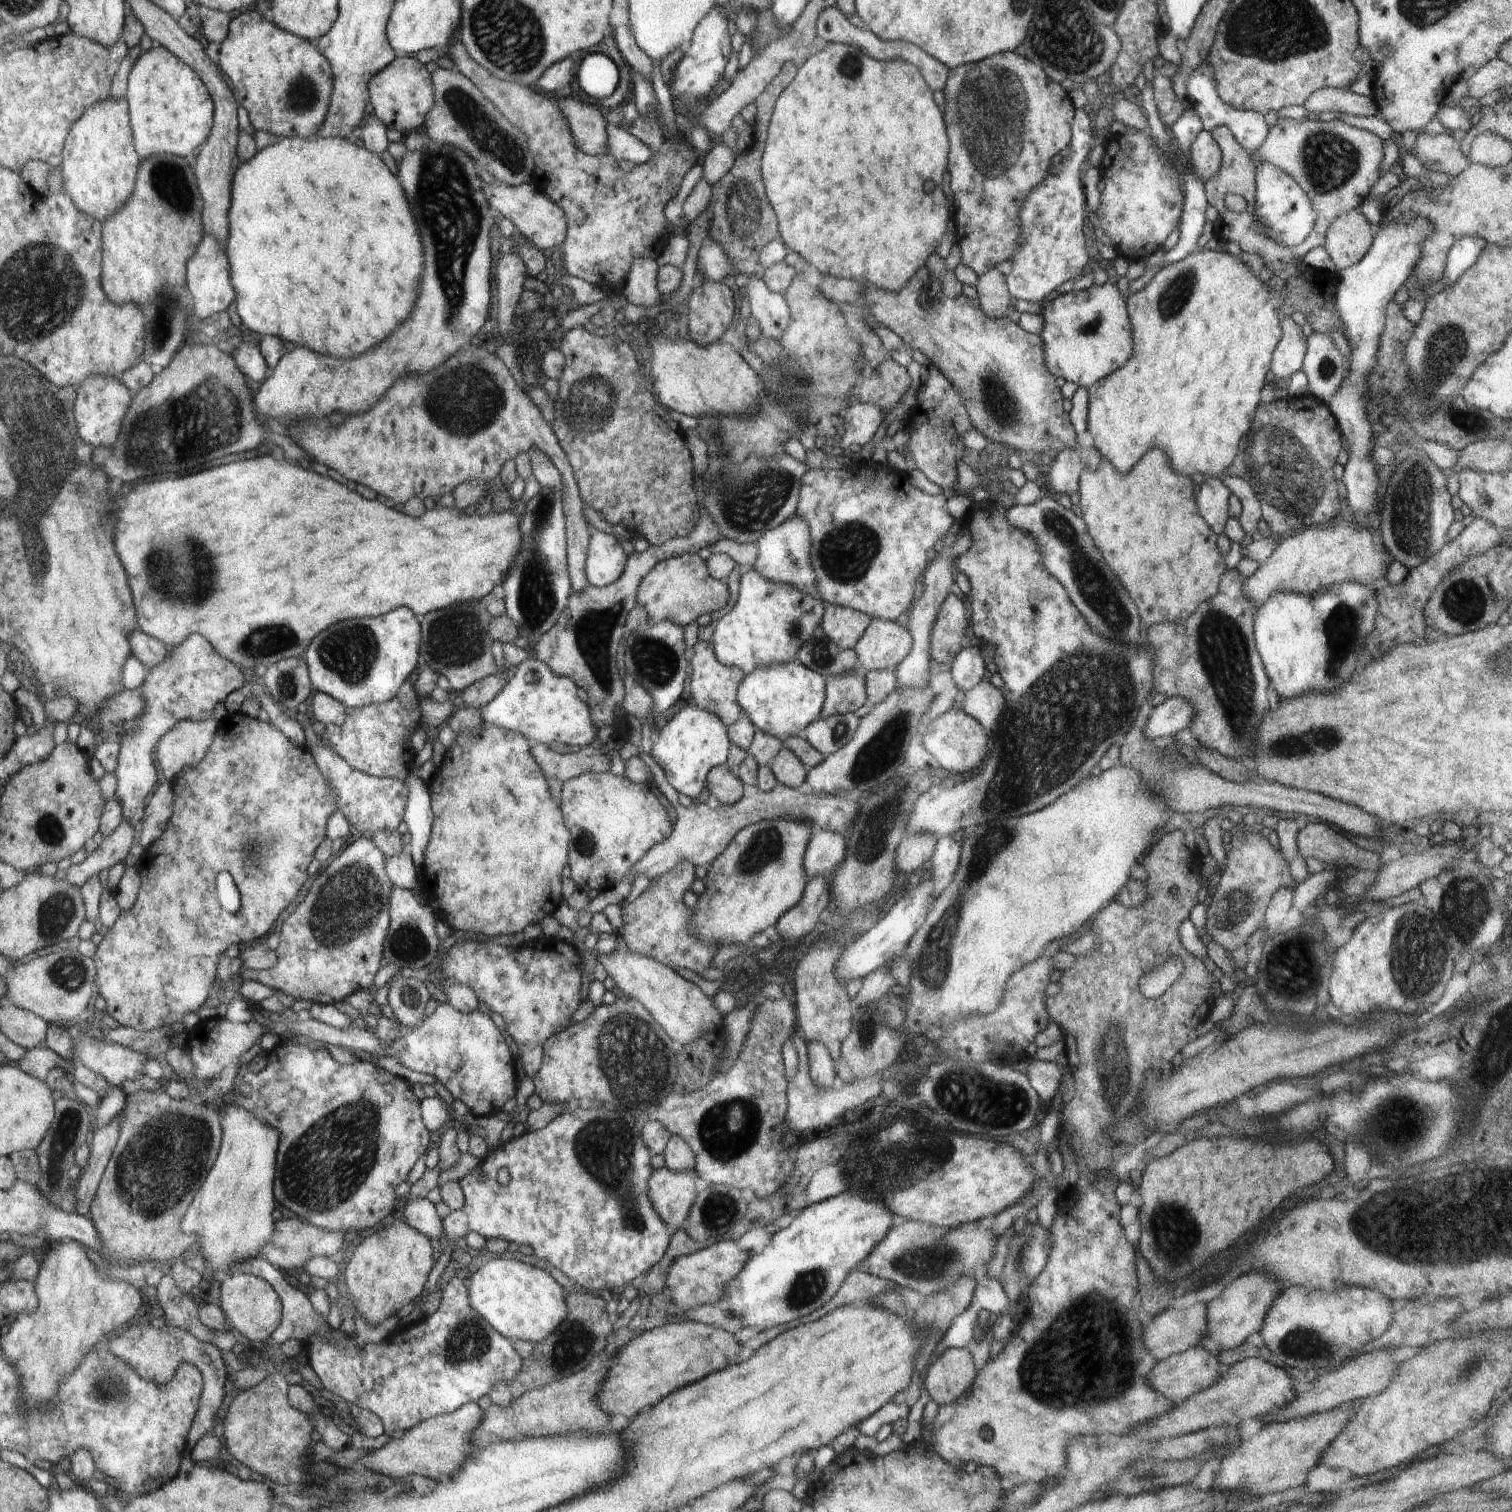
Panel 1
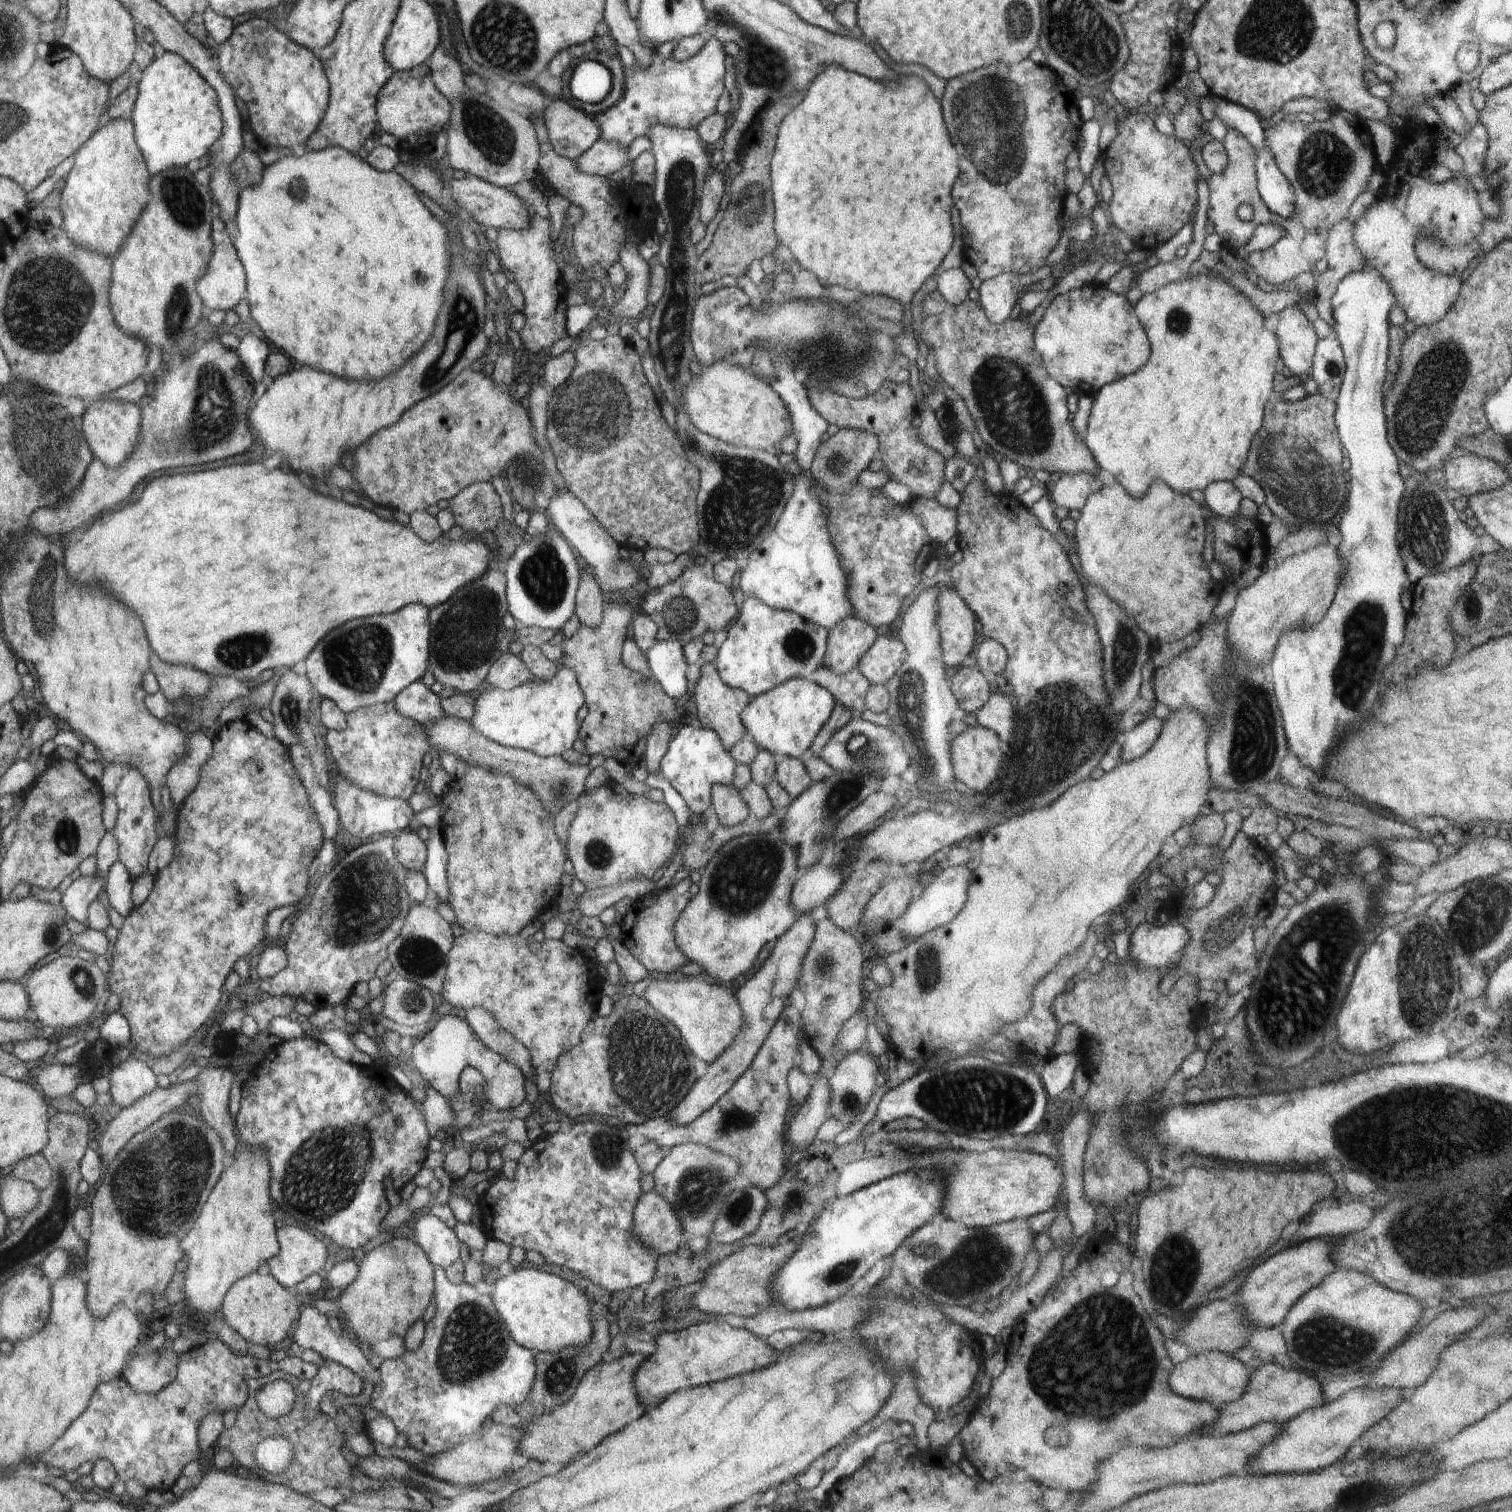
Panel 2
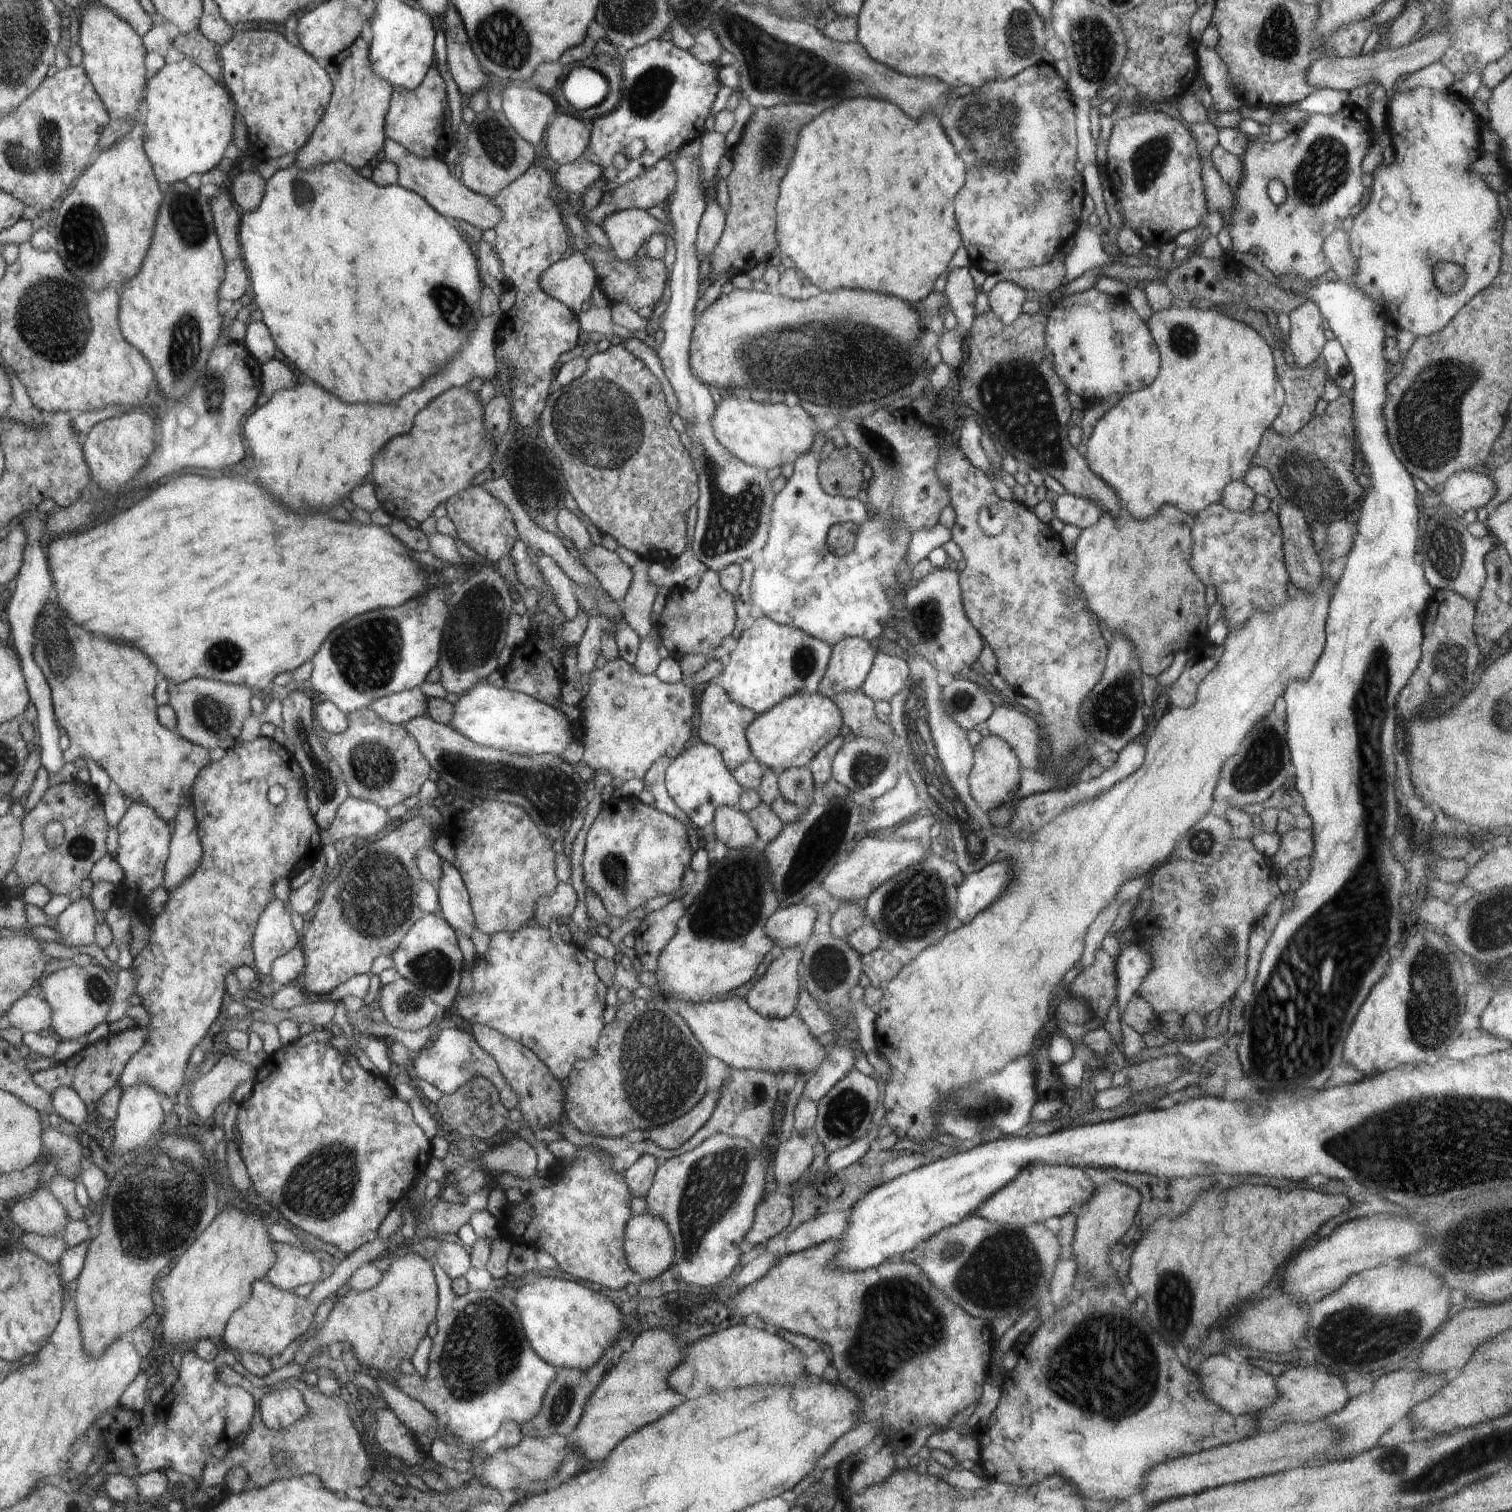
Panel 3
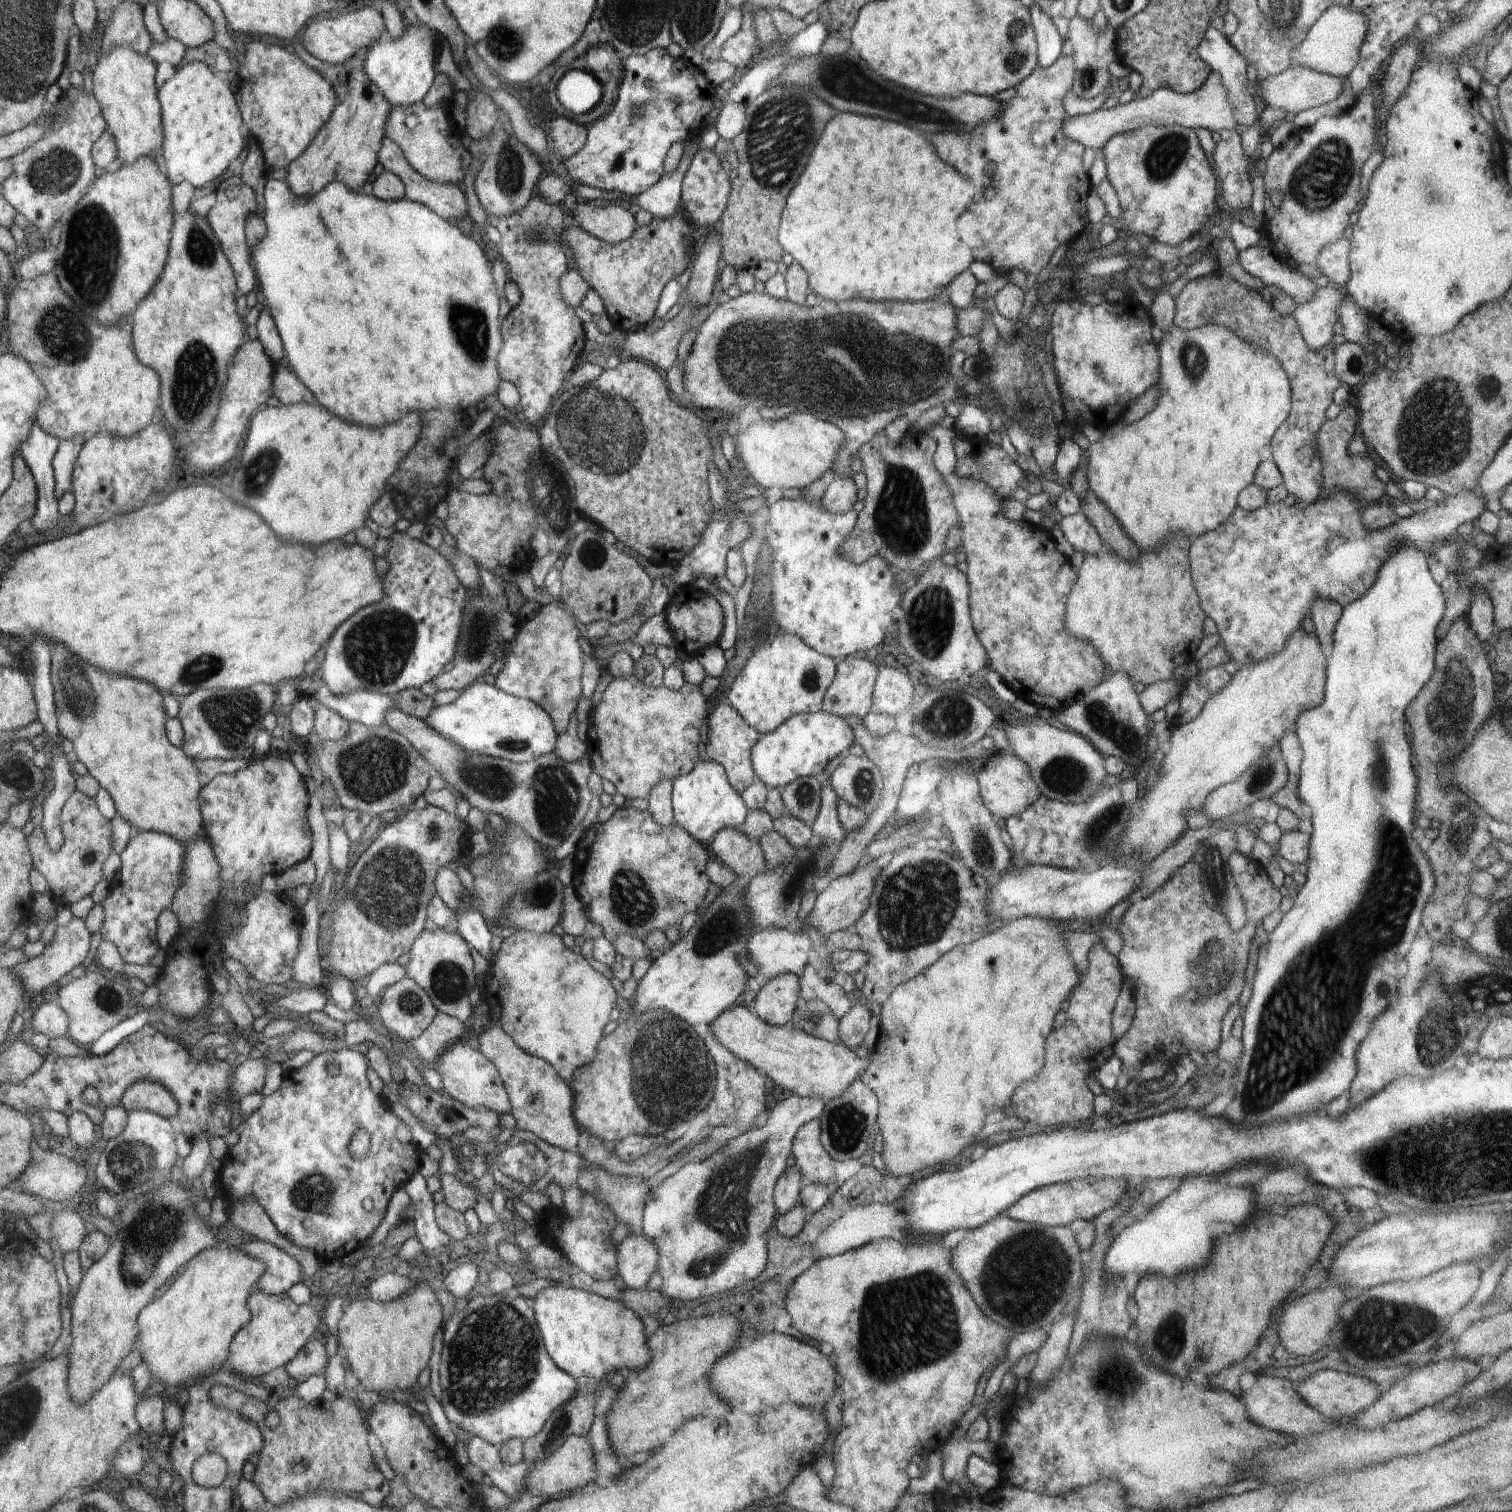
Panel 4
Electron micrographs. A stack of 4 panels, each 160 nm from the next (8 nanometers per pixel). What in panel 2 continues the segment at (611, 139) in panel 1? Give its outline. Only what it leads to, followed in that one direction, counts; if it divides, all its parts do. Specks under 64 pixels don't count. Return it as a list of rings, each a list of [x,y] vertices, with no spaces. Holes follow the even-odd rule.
[[[601,140],[575,163],[584,174],[610,178],[614,172],[620,172],[628,161],[628,151],[620,149],[615,143]]]

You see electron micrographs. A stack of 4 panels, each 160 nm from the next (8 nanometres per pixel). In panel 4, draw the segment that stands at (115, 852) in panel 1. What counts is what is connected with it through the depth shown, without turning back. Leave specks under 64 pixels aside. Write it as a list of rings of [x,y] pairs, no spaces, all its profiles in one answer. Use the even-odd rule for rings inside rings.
[[[73,917],[68,926],[60,925],[55,930],[52,942],[45,946],[41,955],[30,959],[28,962],[18,963],[11,968],[20,986],[24,989],[24,994],[28,996],[28,1002],[34,996],[43,993],[48,986],[56,984],[59,978],[70,973],[73,968],[86,960],[88,950],[90,950],[91,935],[91,932],[86,928],[85,919]]]

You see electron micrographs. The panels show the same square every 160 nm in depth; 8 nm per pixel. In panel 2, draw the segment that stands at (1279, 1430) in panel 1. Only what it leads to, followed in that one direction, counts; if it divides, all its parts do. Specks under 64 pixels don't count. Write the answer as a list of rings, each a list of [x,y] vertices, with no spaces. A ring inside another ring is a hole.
[[[1356,1387],[1342,1394],[1341,1398],[1322,1407],[1302,1411],[1297,1417],[1283,1424],[1283,1432],[1276,1437],[1261,1453],[1251,1461],[1248,1472],[1256,1474],[1282,1474],[1314,1472],[1338,1461],[1343,1461],[1346,1452],[1356,1440],[1365,1436],[1371,1426],[1386,1418],[1387,1414],[1394,1410],[1408,1393],[1401,1392],[1399,1388],[1392,1387]]]

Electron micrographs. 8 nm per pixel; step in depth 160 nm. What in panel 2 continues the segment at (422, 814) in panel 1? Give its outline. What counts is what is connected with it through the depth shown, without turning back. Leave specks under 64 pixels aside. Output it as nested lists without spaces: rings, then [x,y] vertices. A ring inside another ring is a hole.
[[[428,828],[430,839],[426,842],[427,859],[422,872],[425,874],[429,891],[436,894],[444,904],[449,905],[450,887],[447,877],[448,856],[440,828]]]

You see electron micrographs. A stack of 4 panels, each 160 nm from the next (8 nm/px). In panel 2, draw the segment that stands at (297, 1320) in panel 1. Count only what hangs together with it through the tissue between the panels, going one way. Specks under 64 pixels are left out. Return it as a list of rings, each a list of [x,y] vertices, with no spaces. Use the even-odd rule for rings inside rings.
[[[305,1306],[299,1317],[299,1324],[295,1328],[295,1335],[290,1338],[290,1342],[296,1342],[302,1348],[312,1348],[322,1356],[322,1358],[341,1364],[361,1378],[362,1382],[370,1380],[377,1383],[380,1380],[380,1373],[377,1368],[372,1367],[368,1358],[364,1356],[363,1347],[341,1336],[340,1332],[333,1332],[328,1325],[327,1318],[316,1308]]]

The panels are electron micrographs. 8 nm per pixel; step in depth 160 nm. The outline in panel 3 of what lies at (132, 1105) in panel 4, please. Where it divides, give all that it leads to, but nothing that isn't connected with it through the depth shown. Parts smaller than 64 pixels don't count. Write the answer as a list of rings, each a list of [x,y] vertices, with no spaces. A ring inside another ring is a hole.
[[[259,736],[252,742],[243,743],[227,750],[220,760],[210,762],[199,772],[192,788],[192,806],[198,822],[198,836],[202,845],[202,862],[194,876],[186,880],[176,892],[168,893],[162,914],[148,915],[151,935],[149,945],[134,956],[138,987],[136,994],[151,1016],[149,1041],[128,1062],[122,1074],[120,1088],[127,1091],[137,1085],[148,1085],[156,1092],[166,1094],[171,1100],[180,1100],[180,1088],[184,1084],[186,1068],[194,1046],[205,1038],[204,1034],[214,1024],[222,1010],[226,994],[224,978],[241,964],[254,968],[255,953],[252,948],[255,928],[270,900],[270,886],[274,880],[290,878],[318,860],[321,828],[306,806],[306,780],[299,761],[274,738]],[[272,784],[280,784],[286,790],[286,800],[280,806],[272,806],[266,796]]]

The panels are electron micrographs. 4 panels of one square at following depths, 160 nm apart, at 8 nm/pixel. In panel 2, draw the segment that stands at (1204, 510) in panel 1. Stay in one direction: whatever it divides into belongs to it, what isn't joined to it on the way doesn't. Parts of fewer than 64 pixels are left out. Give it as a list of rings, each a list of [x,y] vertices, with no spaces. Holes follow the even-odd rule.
[[[1228,481],[1210,483],[1204,490],[1205,504],[1209,510],[1221,517],[1230,518],[1239,512],[1240,503],[1244,498],[1239,488]]]

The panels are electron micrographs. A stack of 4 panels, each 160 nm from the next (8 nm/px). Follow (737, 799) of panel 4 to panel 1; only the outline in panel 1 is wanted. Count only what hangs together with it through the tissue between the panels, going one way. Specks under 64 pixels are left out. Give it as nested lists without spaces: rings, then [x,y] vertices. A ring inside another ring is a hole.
[[[687,705],[660,729],[658,740],[652,745],[652,758],[664,770],[668,782],[688,798],[698,798],[707,786],[710,772],[722,767],[732,747],[727,726],[715,715],[695,706]]]

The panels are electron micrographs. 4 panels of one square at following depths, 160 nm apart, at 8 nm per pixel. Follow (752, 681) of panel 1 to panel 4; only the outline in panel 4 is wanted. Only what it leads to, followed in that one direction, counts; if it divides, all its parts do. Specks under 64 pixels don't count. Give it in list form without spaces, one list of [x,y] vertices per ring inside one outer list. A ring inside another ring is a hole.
[[[823,710],[795,715],[776,731],[762,734],[752,750],[755,776],[768,788],[782,792],[790,783],[801,777],[822,775],[833,767],[855,742],[855,734],[849,722]]]

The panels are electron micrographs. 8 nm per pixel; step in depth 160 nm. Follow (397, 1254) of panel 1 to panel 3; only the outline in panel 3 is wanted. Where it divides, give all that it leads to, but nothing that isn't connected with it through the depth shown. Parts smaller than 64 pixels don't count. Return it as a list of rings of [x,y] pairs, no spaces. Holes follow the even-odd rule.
[[[410,1254],[396,1260],[374,1288],[362,1292],[352,1289],[335,1296],[335,1303],[326,1307],[308,1348],[312,1348],[312,1344],[320,1344],[322,1348],[335,1342],[348,1342],[355,1359],[364,1368],[398,1373],[400,1361],[414,1356],[416,1346],[437,1316],[436,1281],[424,1256]]]

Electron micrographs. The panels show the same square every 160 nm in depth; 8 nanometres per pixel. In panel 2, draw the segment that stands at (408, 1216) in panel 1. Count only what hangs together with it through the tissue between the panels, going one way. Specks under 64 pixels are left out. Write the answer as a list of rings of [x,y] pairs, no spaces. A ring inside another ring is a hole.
[[[431,1212],[416,1222],[414,1234],[415,1242],[431,1257],[432,1264],[445,1270],[450,1264],[461,1259],[460,1245],[462,1242],[451,1228],[448,1228]]]

